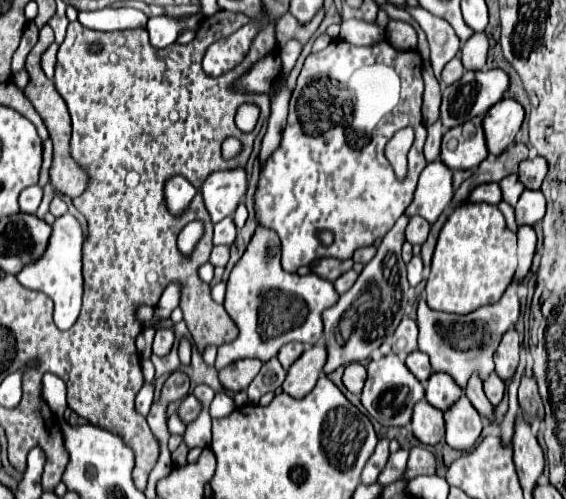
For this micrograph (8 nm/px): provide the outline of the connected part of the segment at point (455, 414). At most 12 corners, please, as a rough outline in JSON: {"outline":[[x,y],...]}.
{"outline":[[466,396],[444,412],[446,442],[468,450],[482,418]]}

